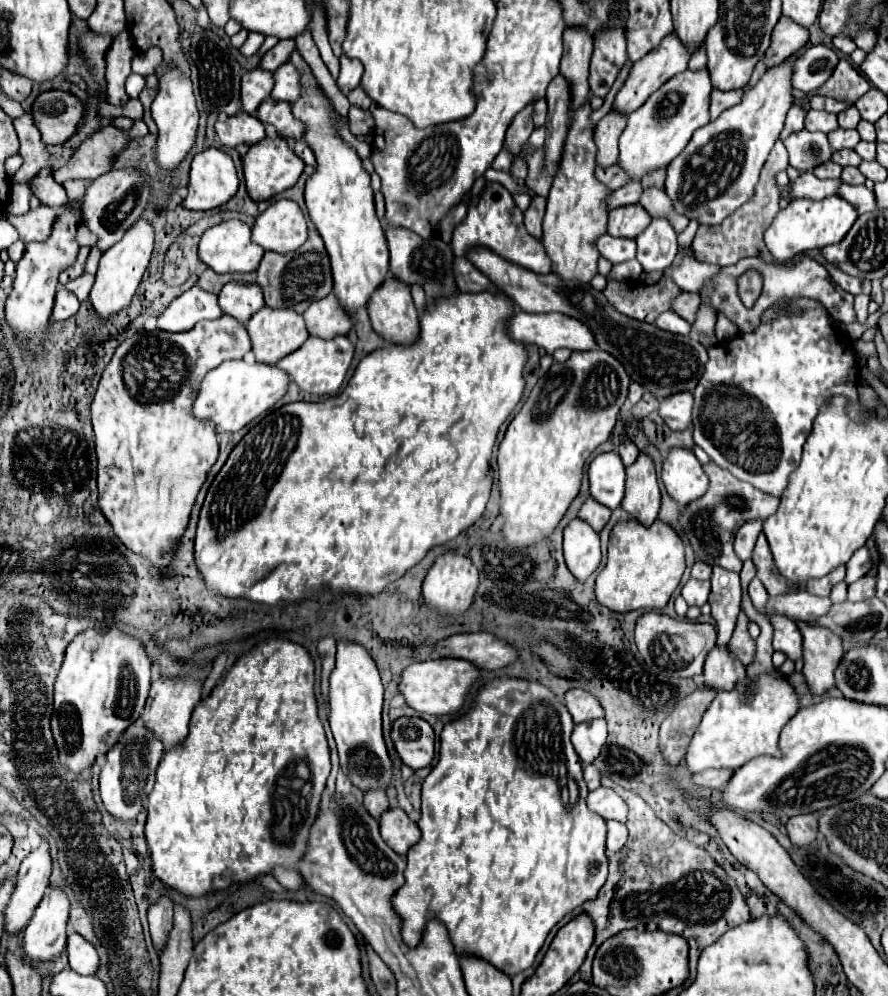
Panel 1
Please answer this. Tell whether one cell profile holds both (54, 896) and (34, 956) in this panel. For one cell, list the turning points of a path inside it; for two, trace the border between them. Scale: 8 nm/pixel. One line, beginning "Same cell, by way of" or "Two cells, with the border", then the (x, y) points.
Same cell, by way of (49, 927)

